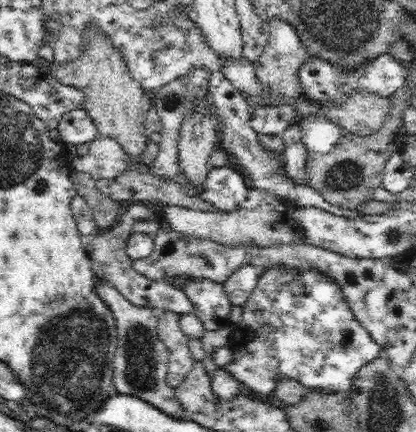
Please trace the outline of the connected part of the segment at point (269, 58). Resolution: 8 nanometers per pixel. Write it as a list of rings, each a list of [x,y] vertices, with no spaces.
[[[274,17],[269,20],[269,40],[260,59],[252,61],[254,73],[264,87],[264,95],[284,95],[291,99],[301,96],[299,68],[309,59],[307,50],[291,24]]]

